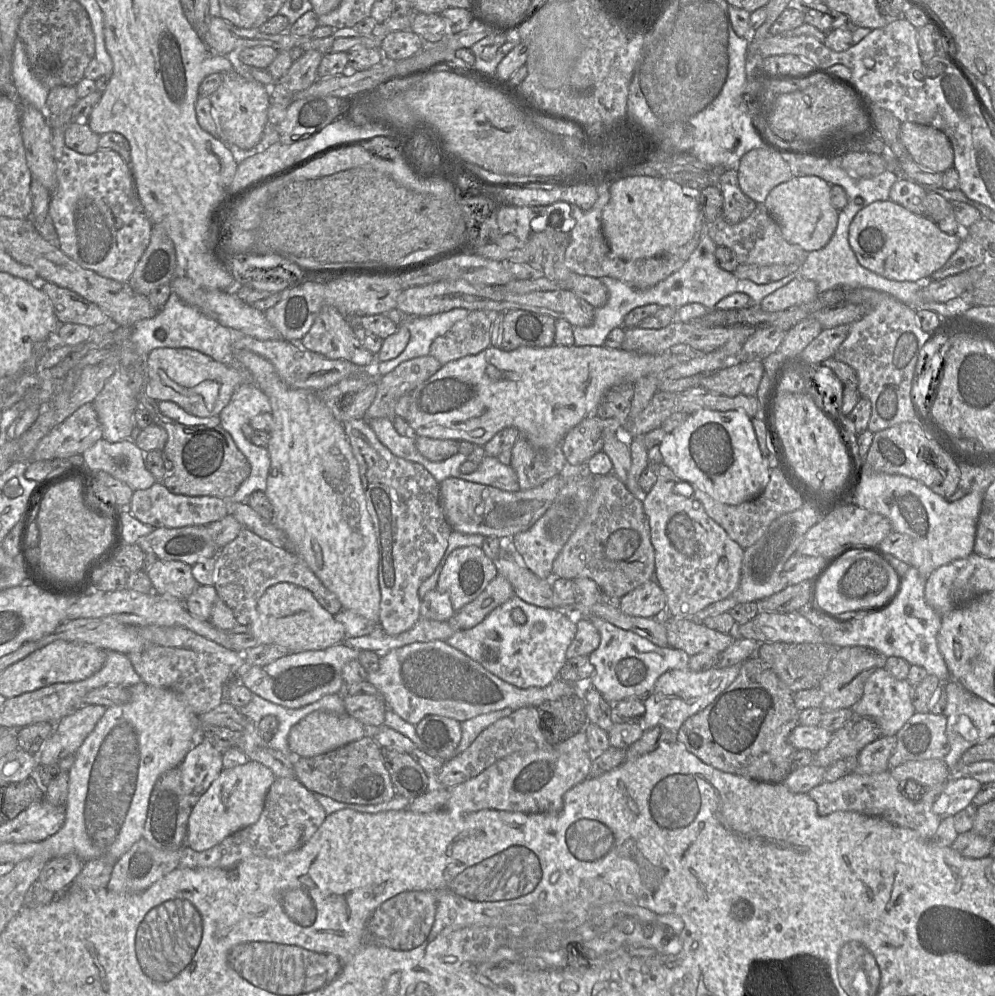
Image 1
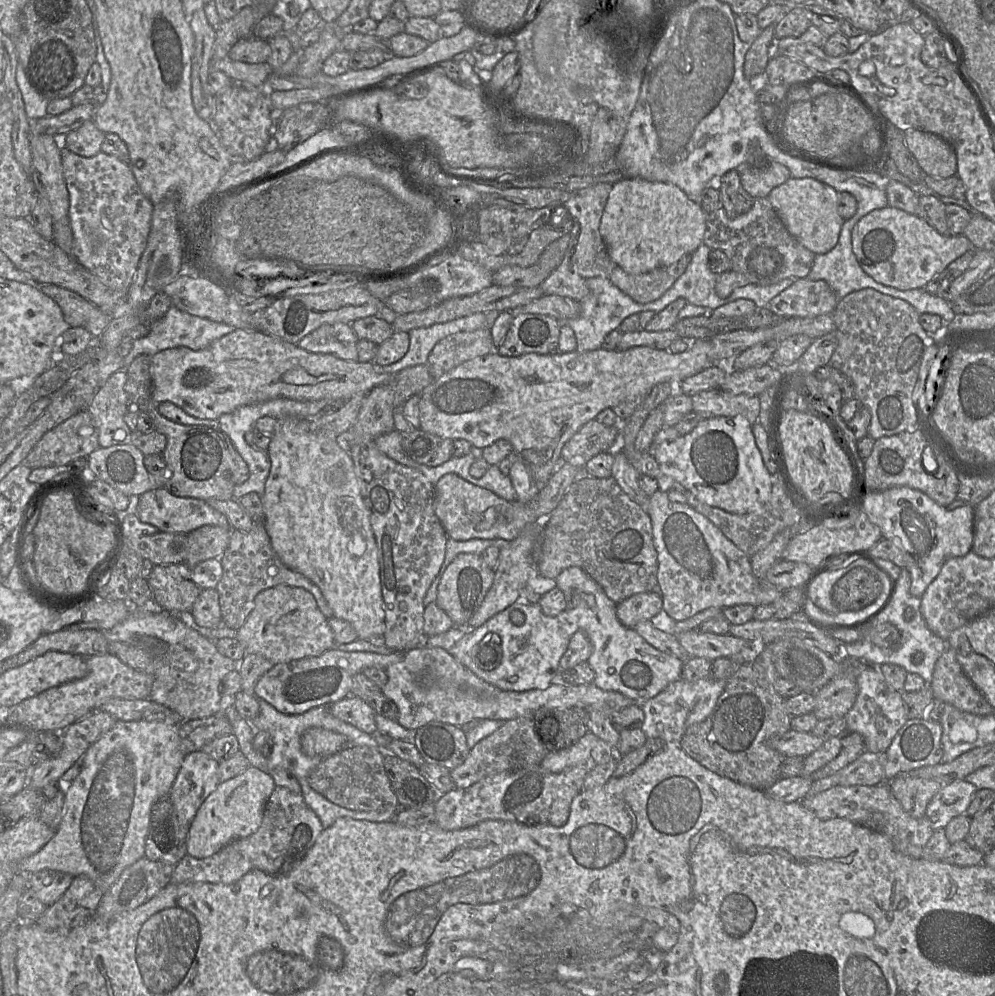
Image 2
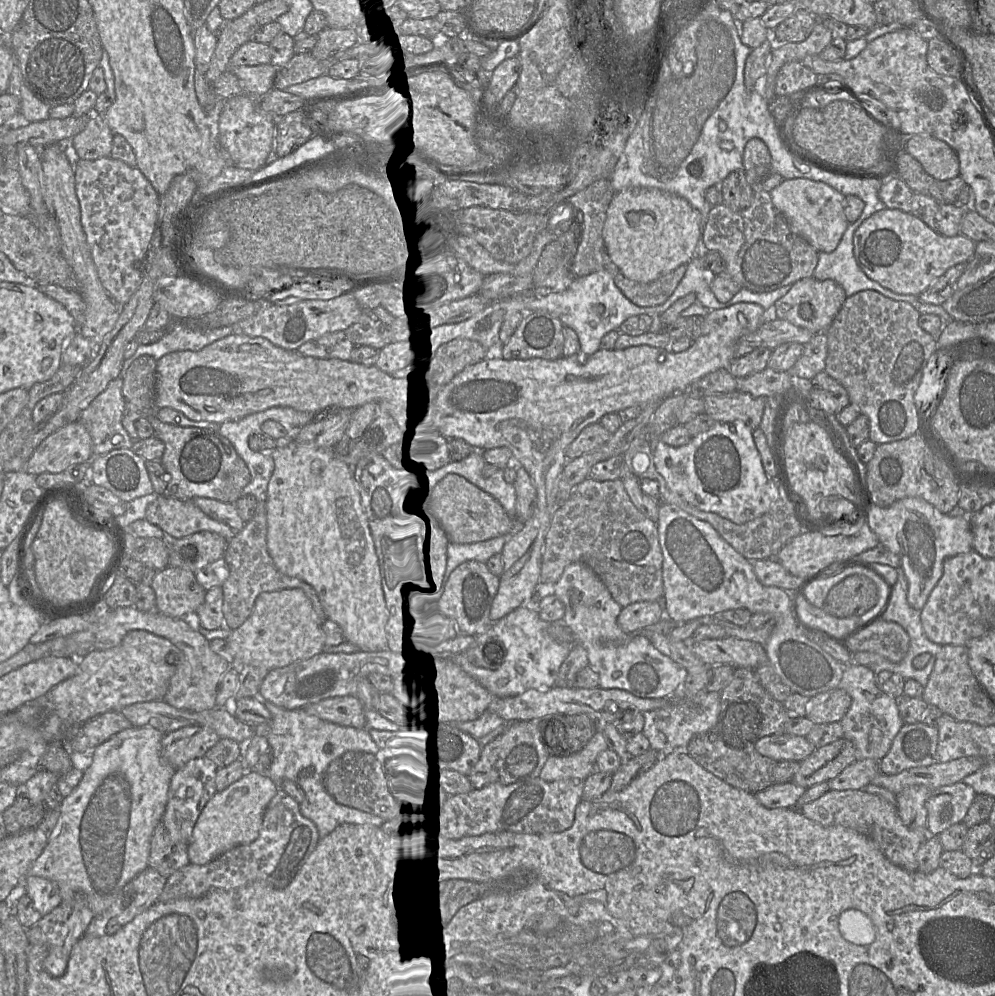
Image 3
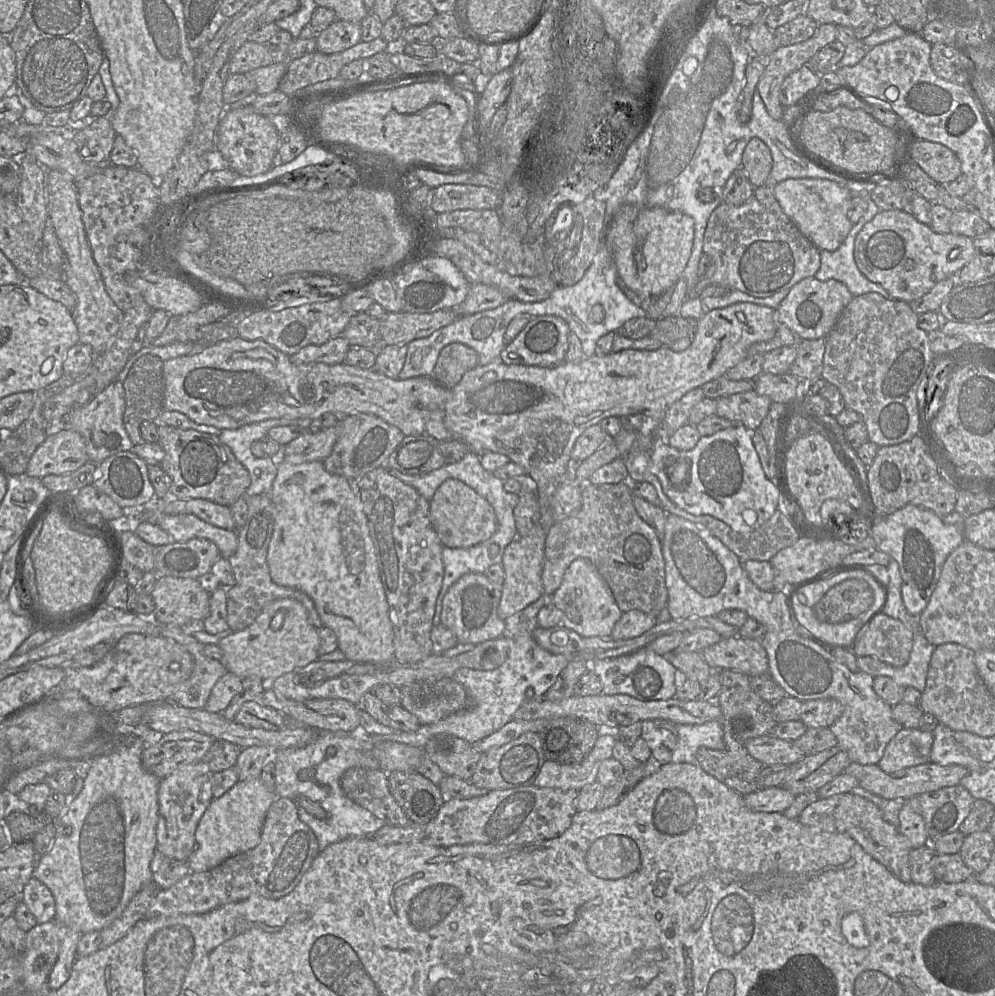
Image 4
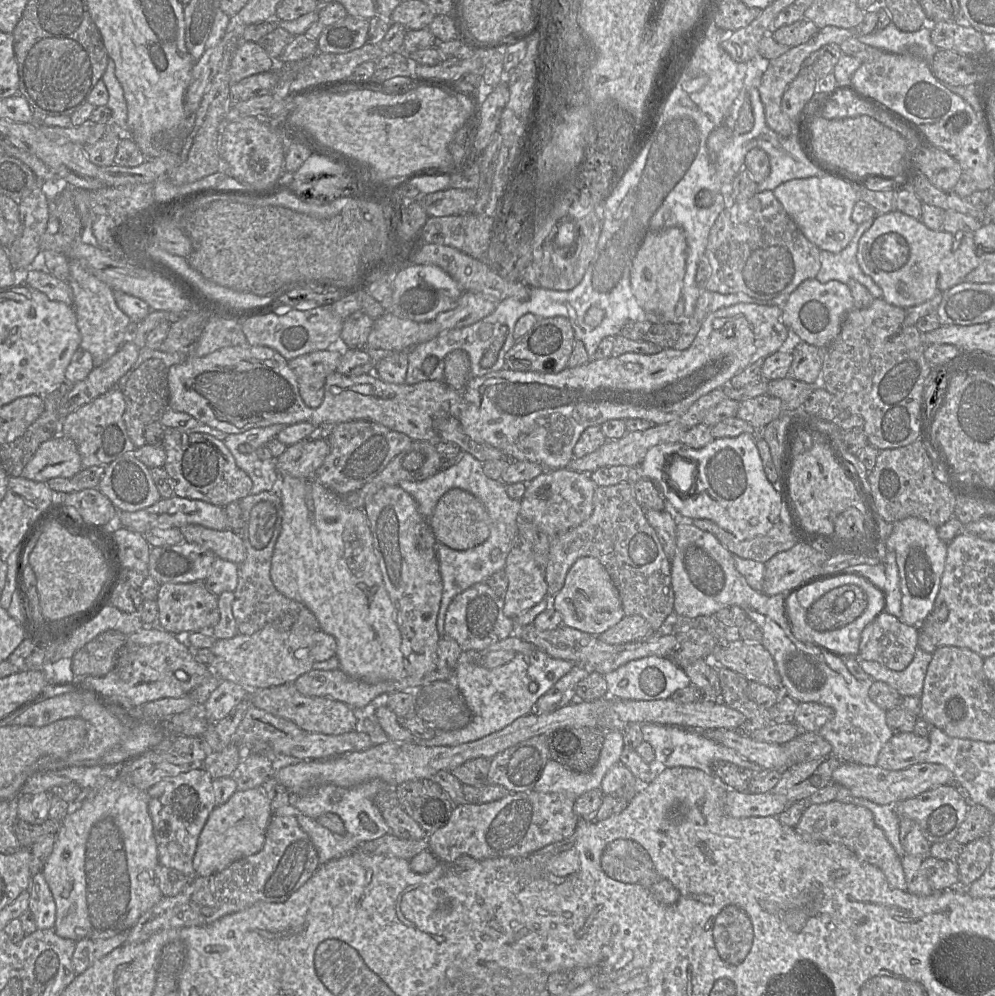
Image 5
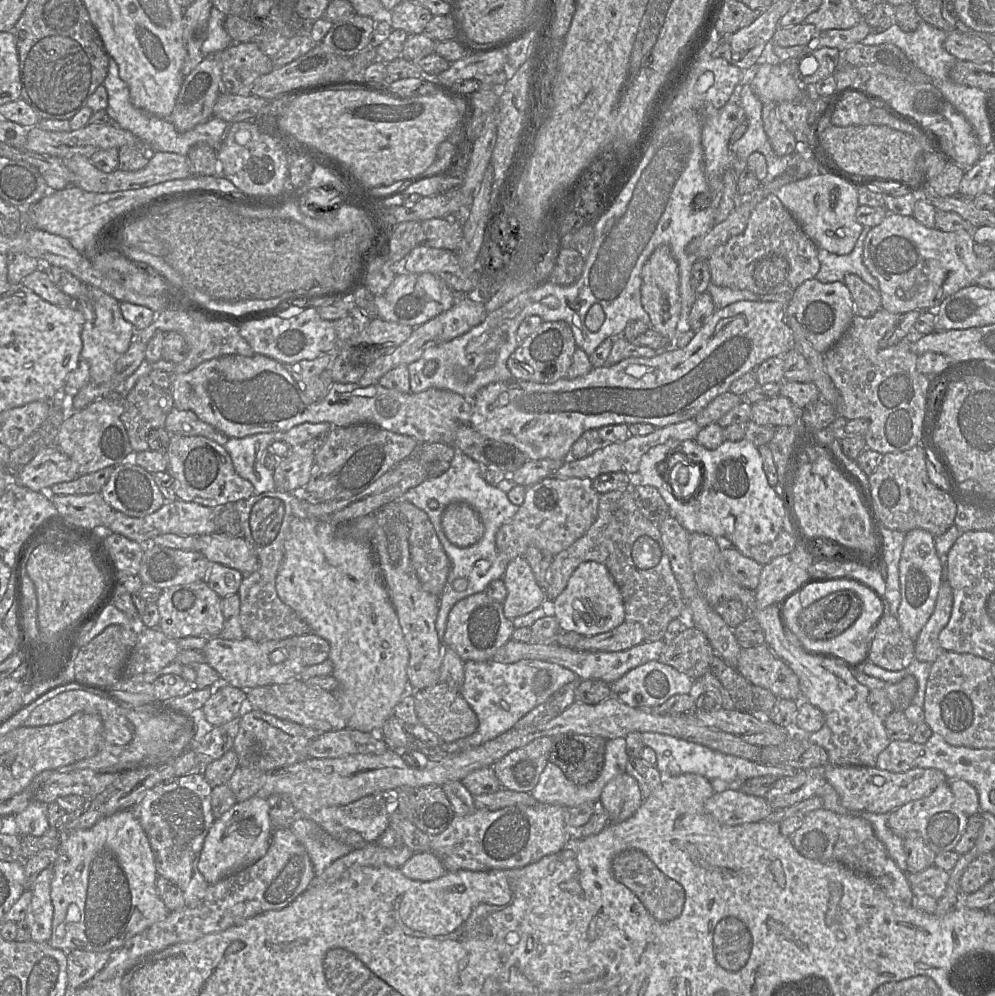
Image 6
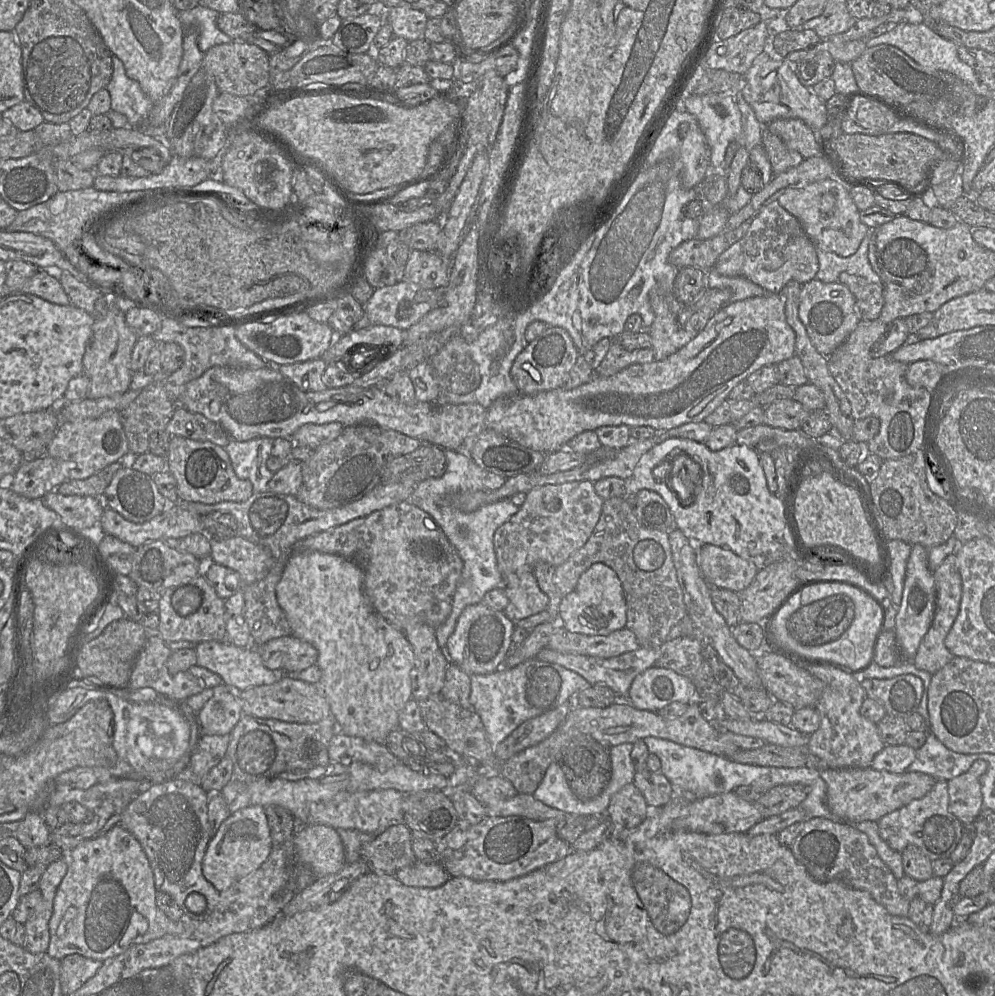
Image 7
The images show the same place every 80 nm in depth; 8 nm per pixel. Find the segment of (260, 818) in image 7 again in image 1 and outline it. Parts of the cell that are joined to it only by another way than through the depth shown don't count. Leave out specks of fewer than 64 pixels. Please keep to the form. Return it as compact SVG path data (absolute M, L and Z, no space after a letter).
M252 760L233 768L222 769L192 807L186 846L197 852L208 850L227 836L257 822L263 810L266 794L275 778L269 768Z

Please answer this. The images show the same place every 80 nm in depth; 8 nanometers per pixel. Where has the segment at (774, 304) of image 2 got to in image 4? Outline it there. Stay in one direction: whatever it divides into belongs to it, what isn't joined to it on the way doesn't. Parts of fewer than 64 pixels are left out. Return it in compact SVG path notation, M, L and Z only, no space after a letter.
M807 277L795 284L779 304L776 309L778 323L785 324L800 339L826 338L853 297L846 285L838 280L819 281L815 277Z

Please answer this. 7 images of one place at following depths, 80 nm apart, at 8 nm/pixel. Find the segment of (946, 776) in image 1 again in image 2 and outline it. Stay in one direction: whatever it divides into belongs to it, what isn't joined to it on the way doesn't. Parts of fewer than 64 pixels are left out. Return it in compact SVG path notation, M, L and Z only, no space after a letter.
M909 773L898 774L885 783L888 783L904 811L914 818L926 816L928 803L943 786L935 780L915 777Z

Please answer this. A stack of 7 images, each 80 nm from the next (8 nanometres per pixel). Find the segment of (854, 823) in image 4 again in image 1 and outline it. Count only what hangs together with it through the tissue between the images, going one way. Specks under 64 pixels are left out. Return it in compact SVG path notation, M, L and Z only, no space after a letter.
M886 770L869 775L852 772L833 782L823 781L807 794L816 803L820 816L838 811L852 811L866 816L879 817L893 825L912 829L924 840L930 841L942 821L932 808L944 787L945 783L930 788L924 792L920 800L912 801L900 792L899 782L893 778L890 770Z

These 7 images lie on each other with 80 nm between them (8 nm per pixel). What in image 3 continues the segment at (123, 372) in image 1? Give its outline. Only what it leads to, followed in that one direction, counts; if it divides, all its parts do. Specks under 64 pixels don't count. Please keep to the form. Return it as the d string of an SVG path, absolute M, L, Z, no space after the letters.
M120 376L112 380L107 388L79 416L78 421L86 427L92 438L94 456L104 455L121 448L132 449L135 442L123 426L123 415L126 406L122 392L123 381L124 379Z

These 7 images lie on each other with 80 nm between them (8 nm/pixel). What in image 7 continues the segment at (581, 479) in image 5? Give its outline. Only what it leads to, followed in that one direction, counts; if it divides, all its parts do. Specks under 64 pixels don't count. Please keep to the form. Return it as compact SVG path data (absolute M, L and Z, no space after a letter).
M588 480L548 484L530 490L518 512L498 527L494 534L494 549L503 578L519 569L532 569L538 562L546 562L554 567L563 564L591 536L599 521L603 502L595 492L593 482Z

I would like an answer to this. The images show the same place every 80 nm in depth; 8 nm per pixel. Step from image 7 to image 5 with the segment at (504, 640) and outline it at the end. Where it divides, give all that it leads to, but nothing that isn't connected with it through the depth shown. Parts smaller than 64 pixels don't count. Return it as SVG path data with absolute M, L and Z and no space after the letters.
M485 582L476 583L455 596L446 612L445 635L457 641L462 651L481 651L512 636L515 630L515 619L505 616L503 612L503 598Z

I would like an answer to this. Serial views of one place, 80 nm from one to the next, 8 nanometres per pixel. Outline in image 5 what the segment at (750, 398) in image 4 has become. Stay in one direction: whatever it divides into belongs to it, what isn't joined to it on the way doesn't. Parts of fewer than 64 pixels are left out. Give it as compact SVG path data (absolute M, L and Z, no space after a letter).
M768 394L739 402L736 417L751 424L757 431L763 431L771 421L784 413L782 401Z

